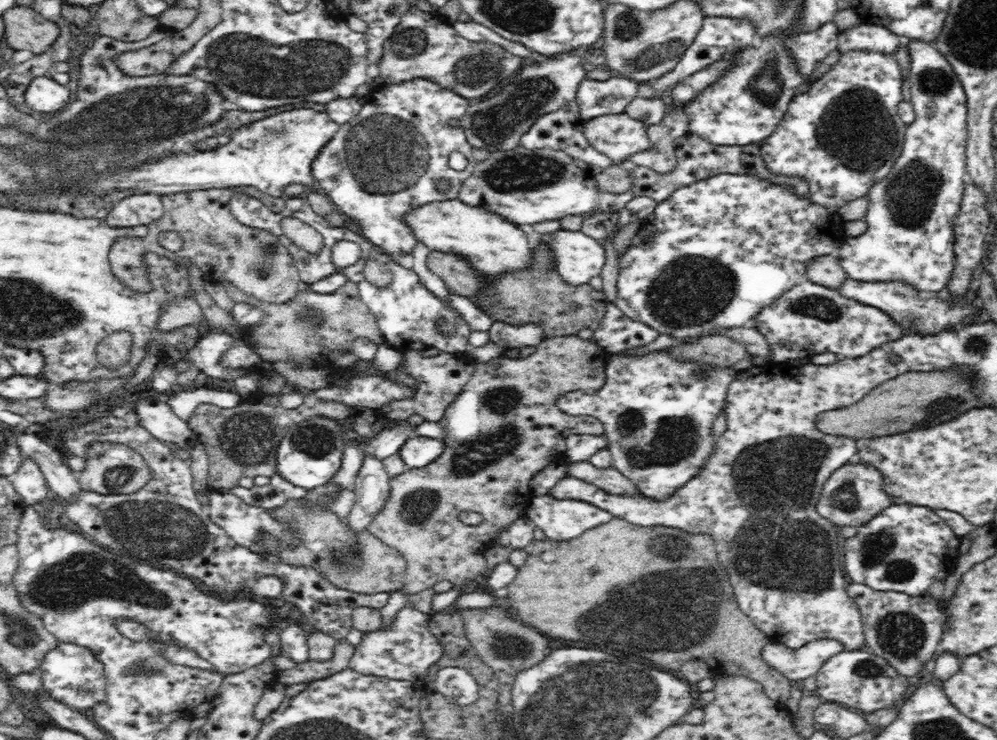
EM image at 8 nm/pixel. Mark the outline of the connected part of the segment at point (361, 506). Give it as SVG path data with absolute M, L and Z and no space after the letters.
M368 456L353 484L354 505L345 520L348 529L366 531L390 496L389 474L381 460Z

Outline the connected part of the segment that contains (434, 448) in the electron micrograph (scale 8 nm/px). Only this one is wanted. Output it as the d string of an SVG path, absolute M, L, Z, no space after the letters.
M414 436L400 448L398 454L410 469L422 468L439 458L444 448L444 442L440 439Z

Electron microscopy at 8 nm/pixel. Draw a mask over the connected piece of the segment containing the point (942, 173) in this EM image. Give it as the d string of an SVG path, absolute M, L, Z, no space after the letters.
M912 41L909 44L912 58L909 83L911 103L916 118L907 125L904 142L895 166L886 178L874 182L866 192L868 208L863 220L867 224L864 233L846 237L836 250L838 263L847 278L860 282L900 281L910 287L934 295L946 287L954 268L954 220L960 210L960 198L967 178L966 167L966 93L952 65L930 42Z

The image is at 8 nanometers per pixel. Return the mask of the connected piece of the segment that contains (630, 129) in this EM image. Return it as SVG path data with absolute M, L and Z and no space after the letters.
M625 112L602 115L584 123L582 134L586 137L586 141L604 156L610 157L612 166L630 165L629 158L633 154L644 152L646 148L650 148L650 139L645 124L628 116Z

